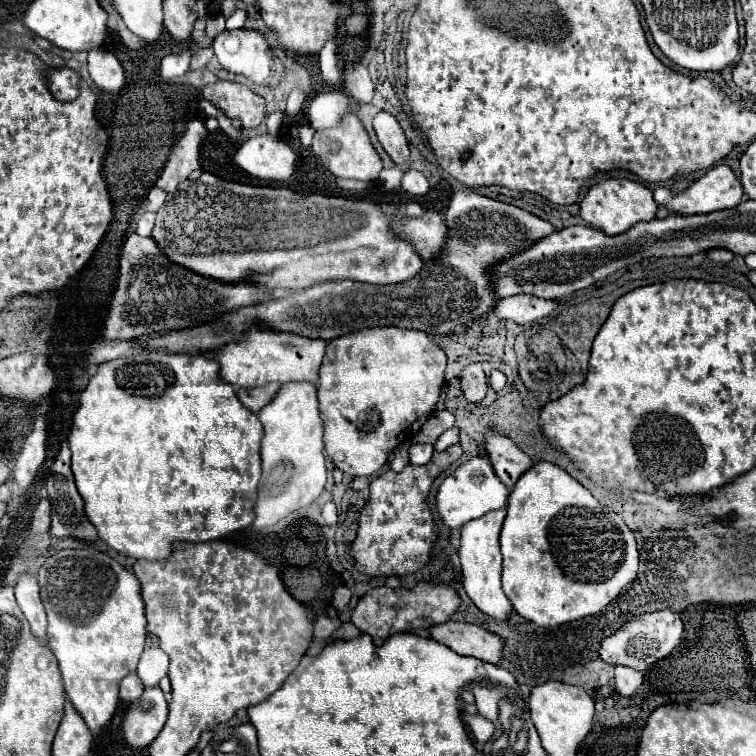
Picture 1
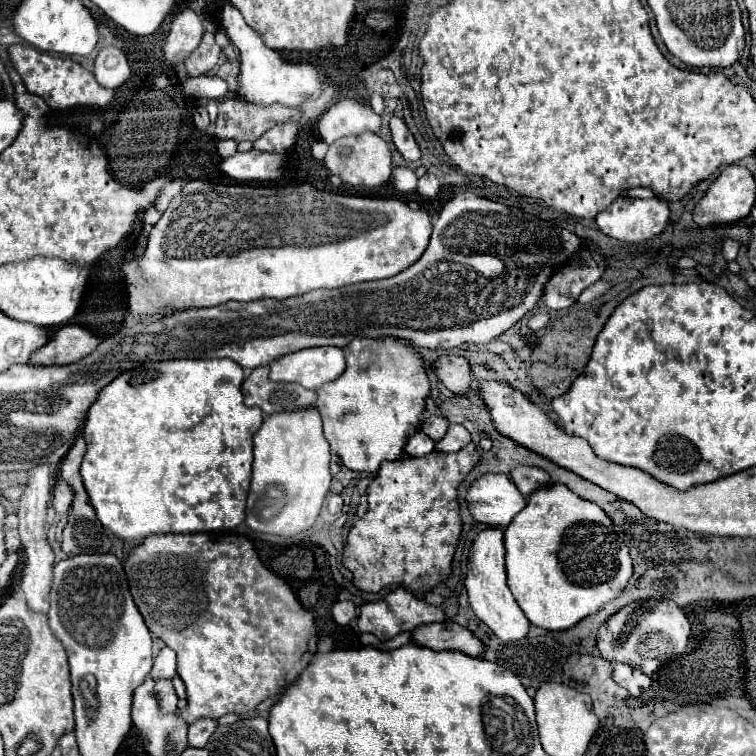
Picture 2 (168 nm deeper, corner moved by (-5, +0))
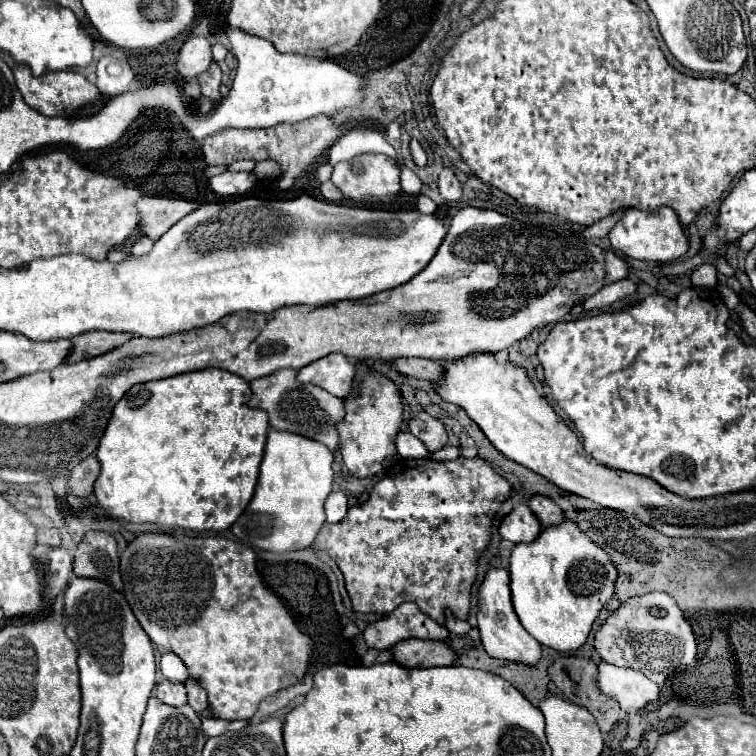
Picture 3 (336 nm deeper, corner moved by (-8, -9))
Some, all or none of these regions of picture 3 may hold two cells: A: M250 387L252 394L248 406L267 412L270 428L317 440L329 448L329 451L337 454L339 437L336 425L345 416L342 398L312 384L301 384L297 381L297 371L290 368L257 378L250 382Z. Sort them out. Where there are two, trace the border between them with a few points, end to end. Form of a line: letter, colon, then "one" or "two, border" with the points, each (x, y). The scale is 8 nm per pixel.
A: one

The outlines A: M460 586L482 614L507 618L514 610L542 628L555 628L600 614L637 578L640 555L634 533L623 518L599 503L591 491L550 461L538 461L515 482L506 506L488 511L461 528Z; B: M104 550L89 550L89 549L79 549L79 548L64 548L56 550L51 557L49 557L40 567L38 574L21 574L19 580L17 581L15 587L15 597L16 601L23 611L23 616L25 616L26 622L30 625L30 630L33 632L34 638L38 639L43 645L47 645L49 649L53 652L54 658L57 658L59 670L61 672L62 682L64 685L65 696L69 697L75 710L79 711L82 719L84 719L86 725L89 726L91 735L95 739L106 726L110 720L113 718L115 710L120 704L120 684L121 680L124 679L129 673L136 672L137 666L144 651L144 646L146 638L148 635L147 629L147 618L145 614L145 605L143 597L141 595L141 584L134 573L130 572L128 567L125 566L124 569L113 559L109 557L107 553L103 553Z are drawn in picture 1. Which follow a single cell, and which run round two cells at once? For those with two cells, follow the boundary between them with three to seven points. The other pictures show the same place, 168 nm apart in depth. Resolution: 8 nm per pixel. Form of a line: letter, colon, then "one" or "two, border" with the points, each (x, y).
A: two, border (506, 506), (506, 513), (499, 534), (501, 588), (512, 609)
B: two, border (36, 576), (39, 598), (42, 602), (47, 622), (47, 644)

